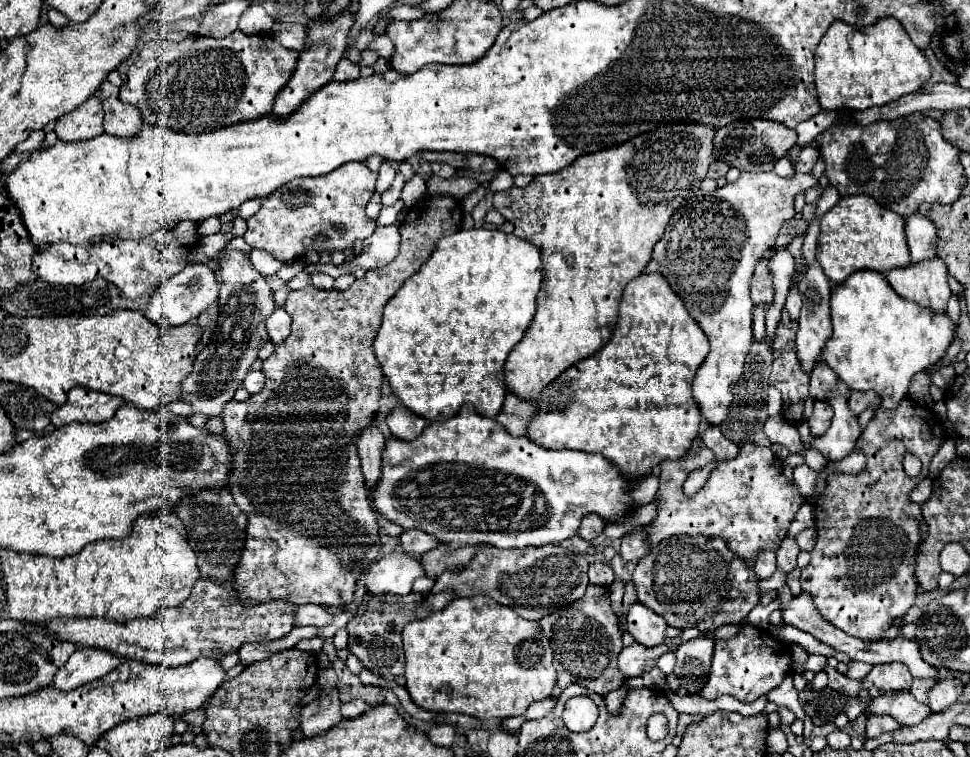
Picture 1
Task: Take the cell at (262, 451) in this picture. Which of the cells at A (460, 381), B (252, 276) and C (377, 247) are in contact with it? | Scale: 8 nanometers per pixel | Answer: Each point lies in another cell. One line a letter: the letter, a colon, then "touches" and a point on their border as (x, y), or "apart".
A: touches (396, 292)
B: touches (225, 405)
C: touches (395, 257)

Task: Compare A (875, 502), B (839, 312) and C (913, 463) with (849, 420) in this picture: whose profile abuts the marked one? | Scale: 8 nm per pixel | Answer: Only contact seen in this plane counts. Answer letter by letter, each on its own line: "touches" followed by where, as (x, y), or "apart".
A: touches (858, 438)
B: touches (845, 383)
C: apart

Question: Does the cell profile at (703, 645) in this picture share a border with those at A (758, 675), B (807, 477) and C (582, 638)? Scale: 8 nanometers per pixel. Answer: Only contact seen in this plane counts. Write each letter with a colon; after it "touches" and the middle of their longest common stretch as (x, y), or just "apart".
A: touches (710, 667)
B: apart
C: apart

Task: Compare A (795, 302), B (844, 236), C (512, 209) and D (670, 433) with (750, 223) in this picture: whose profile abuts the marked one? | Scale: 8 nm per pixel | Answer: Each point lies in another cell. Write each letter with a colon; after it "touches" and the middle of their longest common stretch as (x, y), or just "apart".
A: apart
B: apart
C: touches (667, 223)
D: touches (701, 330)

